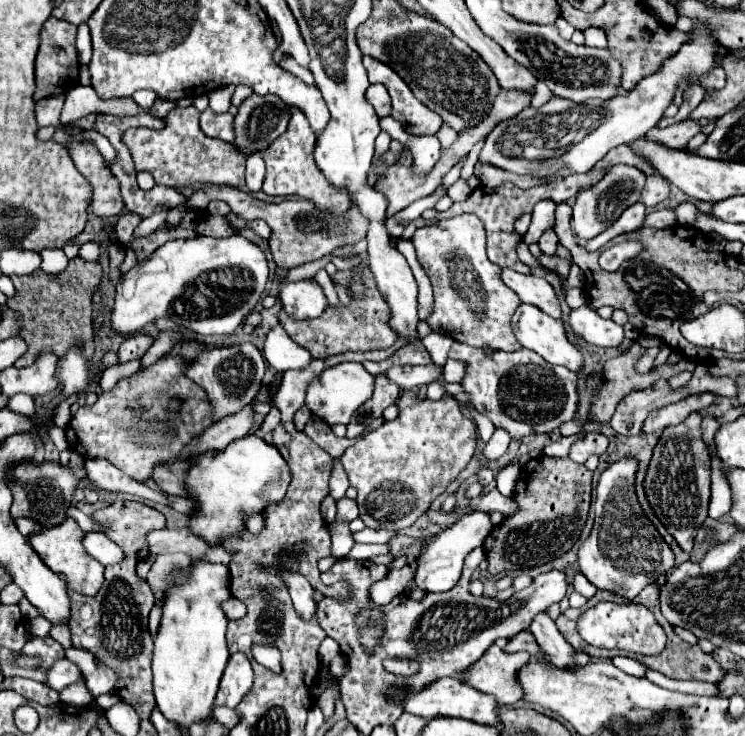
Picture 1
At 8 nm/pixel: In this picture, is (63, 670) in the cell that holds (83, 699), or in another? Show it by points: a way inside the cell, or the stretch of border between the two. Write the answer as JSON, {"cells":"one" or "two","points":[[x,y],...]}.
{"cells":"two","points":[[59,692],[62,691],[62,689],[68,687],[68,685],[72,686],[76,681],[79,681],[81,680],[81,678],[83,678]]}

